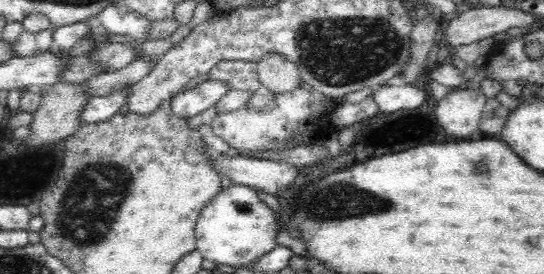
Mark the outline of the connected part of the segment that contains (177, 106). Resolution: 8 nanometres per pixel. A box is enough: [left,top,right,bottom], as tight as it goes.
[171,79,229,118]

